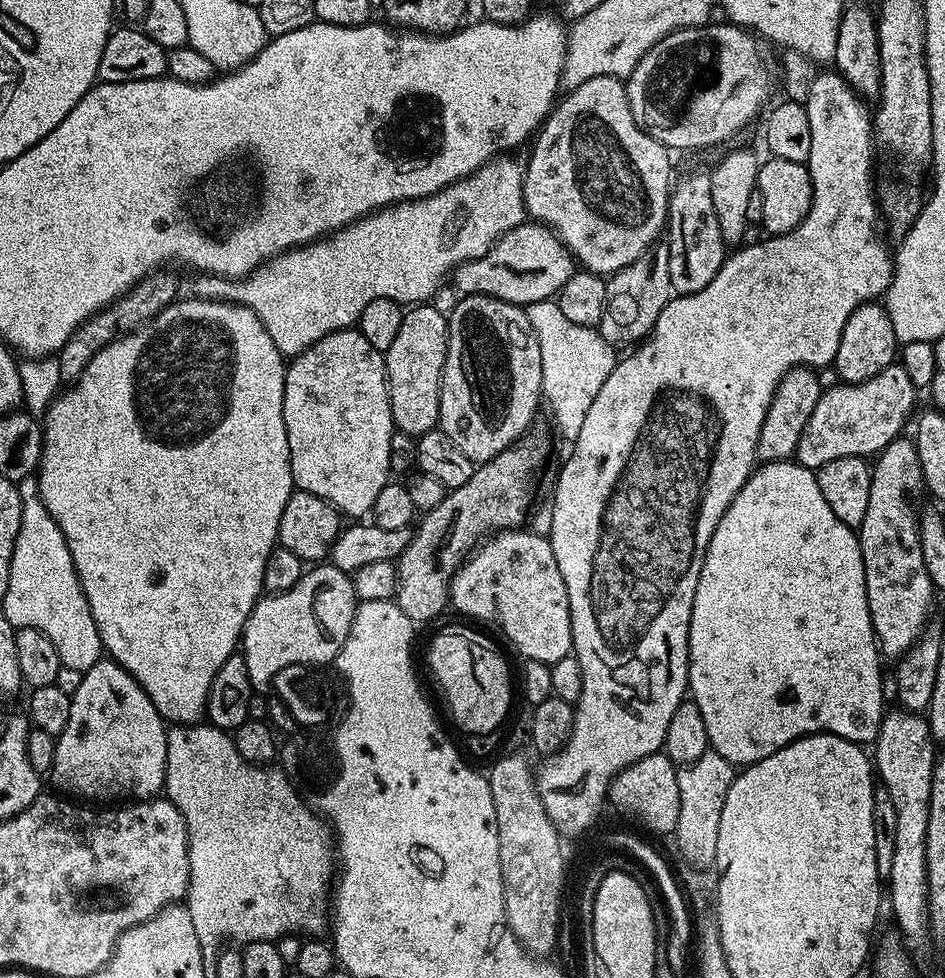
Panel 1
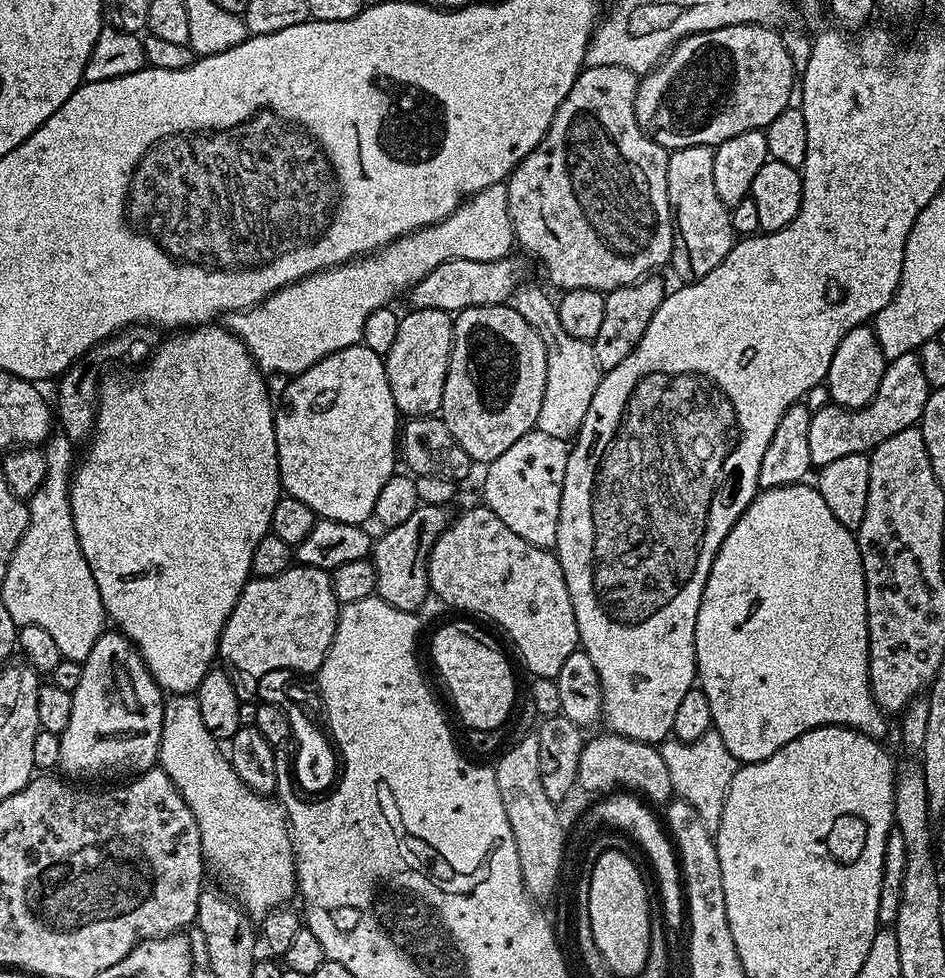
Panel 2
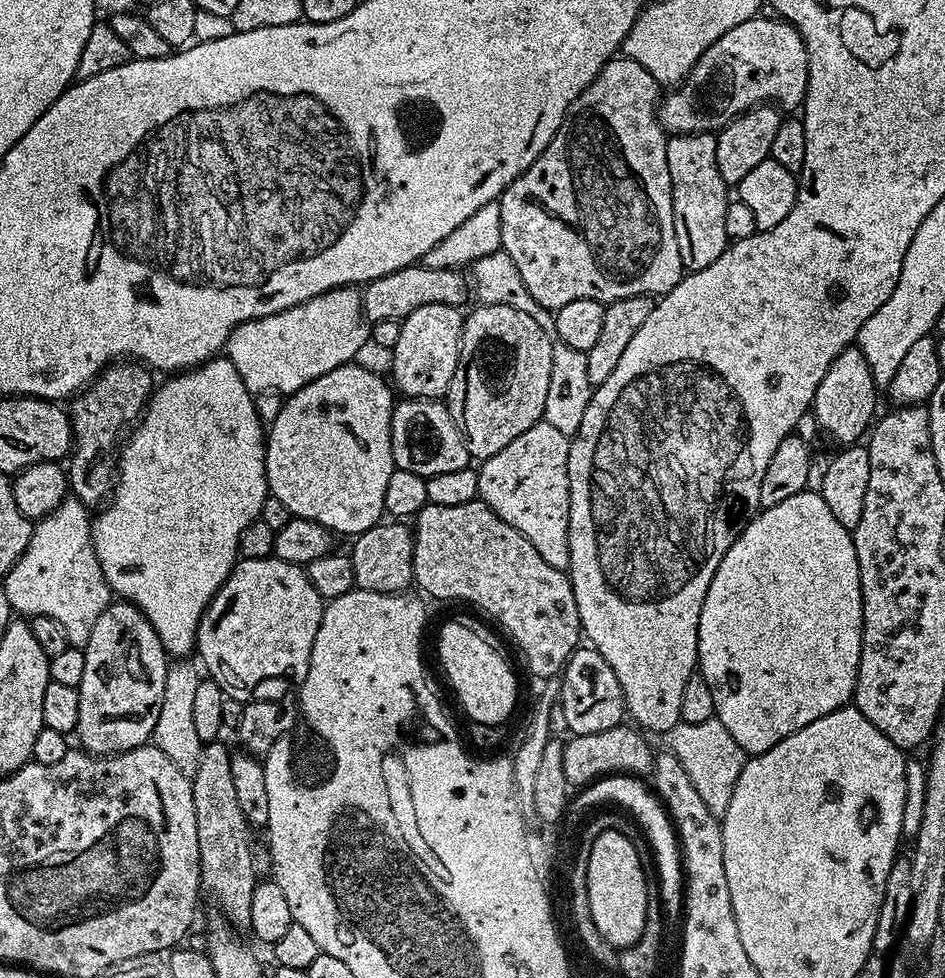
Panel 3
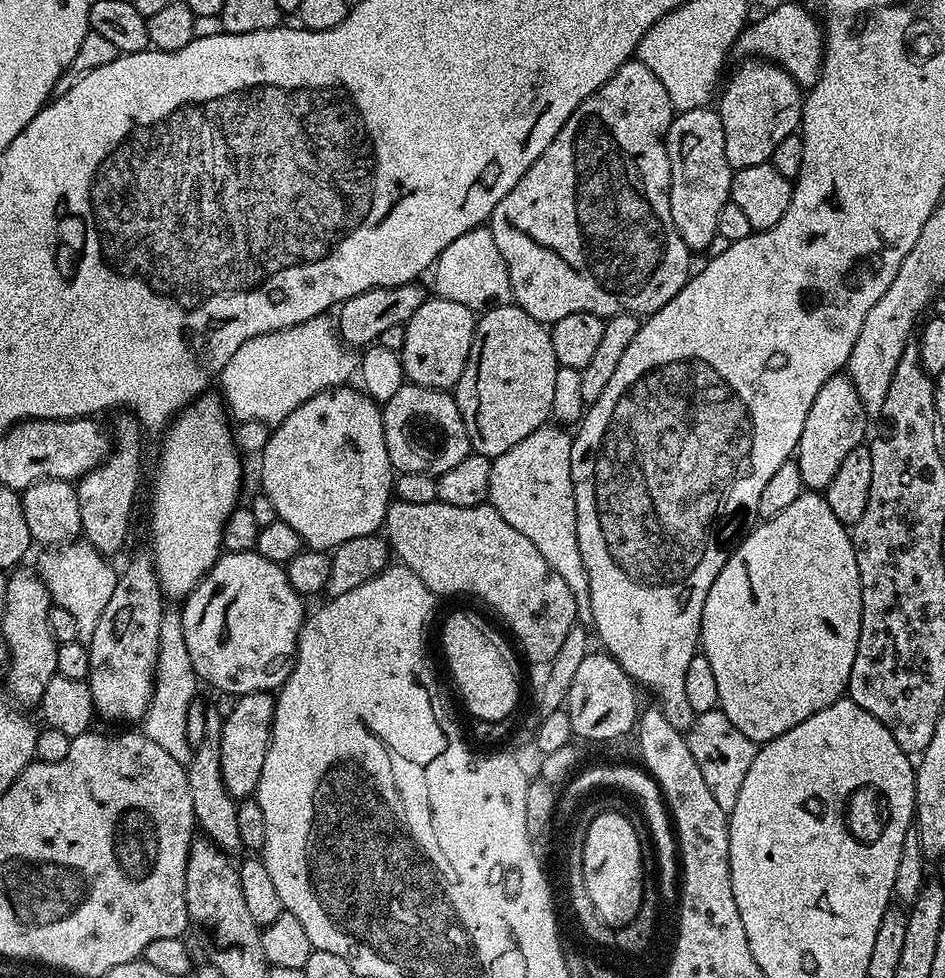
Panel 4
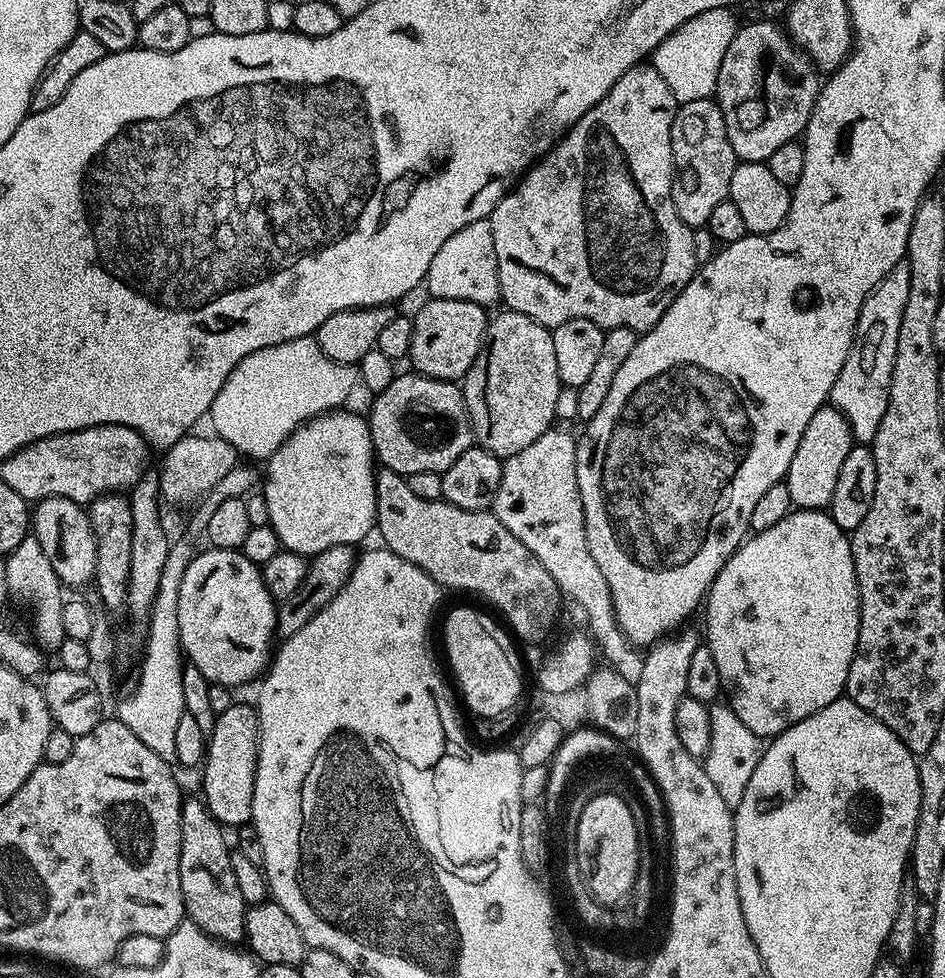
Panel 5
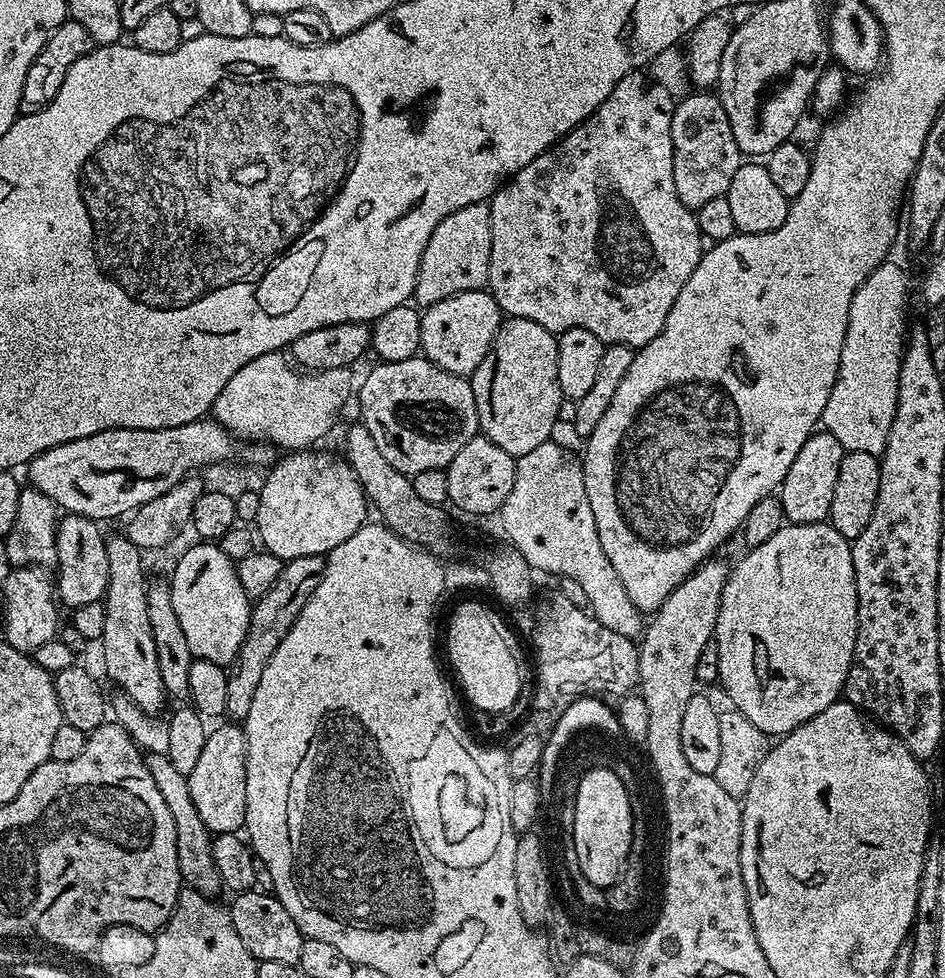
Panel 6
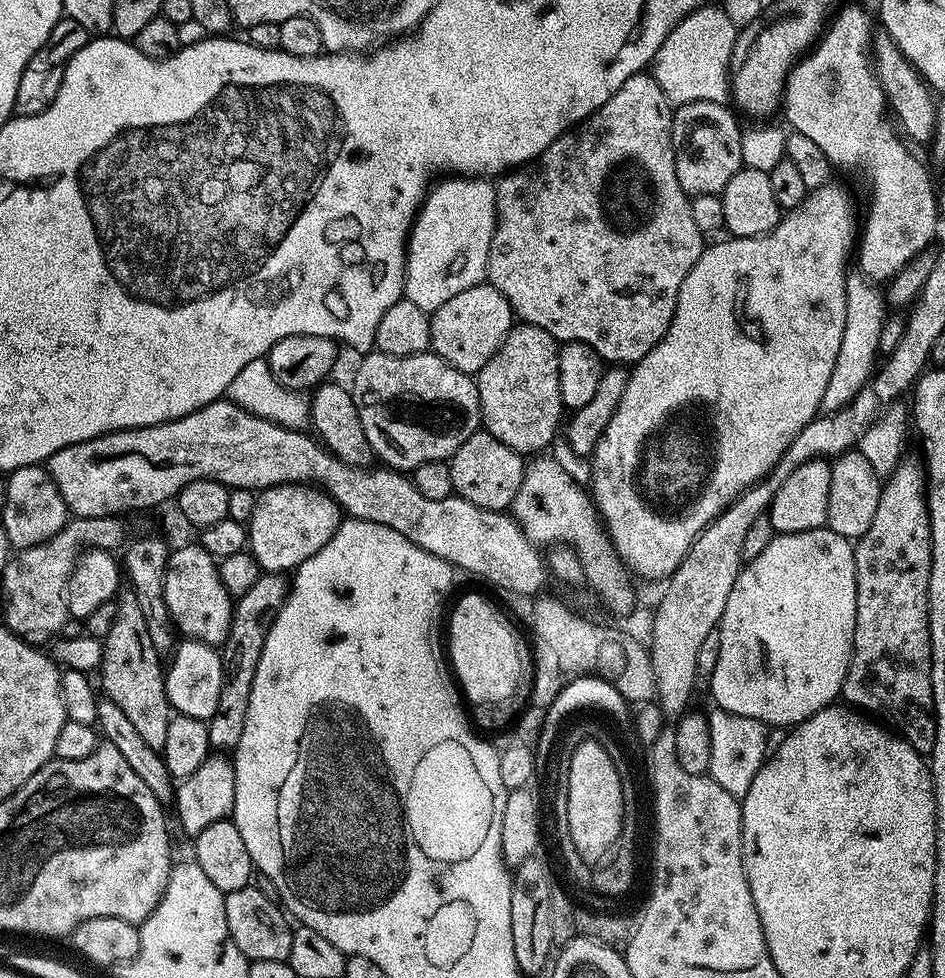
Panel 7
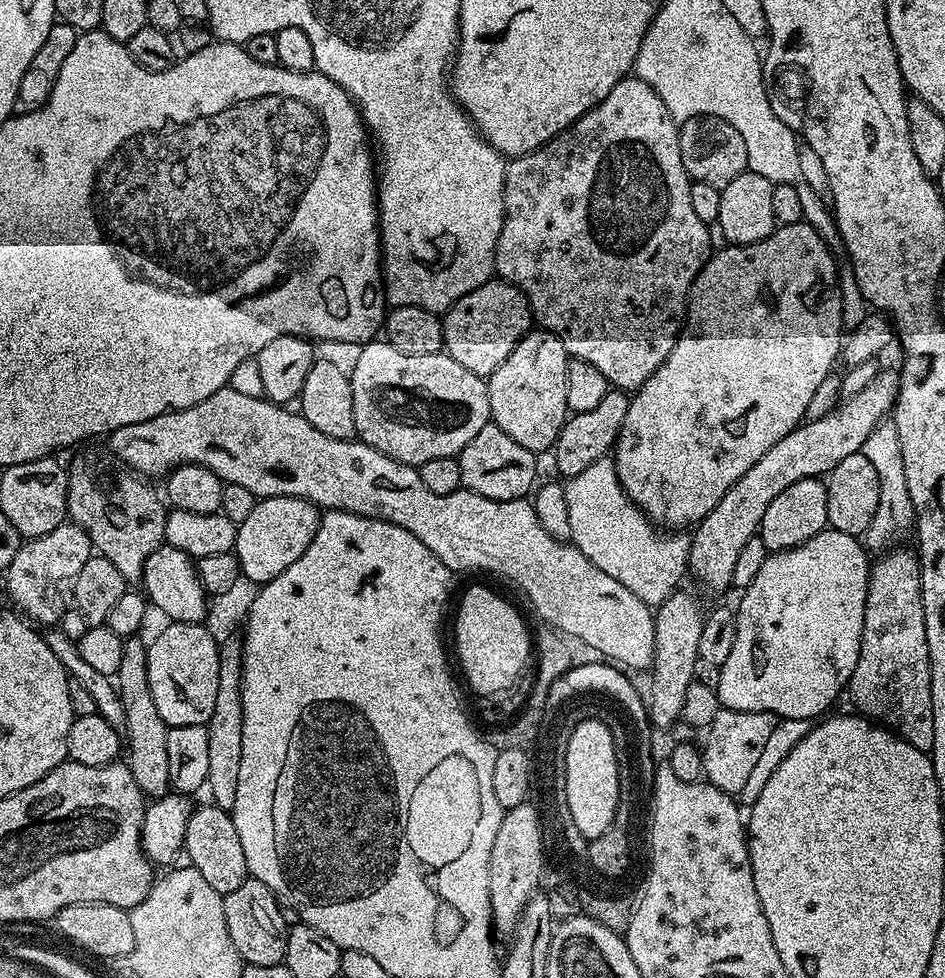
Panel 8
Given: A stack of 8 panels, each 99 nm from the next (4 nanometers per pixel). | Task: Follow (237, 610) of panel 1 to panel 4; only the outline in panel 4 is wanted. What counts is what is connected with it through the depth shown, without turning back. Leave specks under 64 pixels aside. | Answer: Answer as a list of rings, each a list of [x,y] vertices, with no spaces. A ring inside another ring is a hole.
[[[205,394],[193,400],[168,425],[160,444],[160,465],[152,476],[152,501],[148,504],[148,536],[152,539],[150,555],[161,593],[168,598],[187,597],[195,590],[196,583],[216,565],[222,554],[224,529],[238,507],[236,499],[240,496],[240,483],[246,478],[230,413],[223,399],[212,395]]]

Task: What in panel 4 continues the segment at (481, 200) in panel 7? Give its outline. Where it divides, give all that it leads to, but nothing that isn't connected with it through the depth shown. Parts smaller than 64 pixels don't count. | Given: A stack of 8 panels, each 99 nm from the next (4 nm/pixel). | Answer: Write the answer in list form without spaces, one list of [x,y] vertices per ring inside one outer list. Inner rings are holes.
[[[488,226],[471,228],[466,234],[454,238],[436,260],[435,295],[442,300],[459,302],[473,314],[483,314],[513,303],[510,274],[500,259],[500,251],[494,243],[492,229]]]

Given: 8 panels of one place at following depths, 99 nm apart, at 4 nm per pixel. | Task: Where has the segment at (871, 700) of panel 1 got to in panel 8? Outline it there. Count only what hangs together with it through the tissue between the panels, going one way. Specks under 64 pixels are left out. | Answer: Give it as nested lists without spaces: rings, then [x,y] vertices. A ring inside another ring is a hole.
[[[828,528],[819,532],[814,538],[802,542],[797,548],[785,552],[774,552],[768,555],[766,562],[762,562],[762,570],[758,570],[754,582],[743,589],[740,605],[735,605],[736,629],[734,630],[734,646],[726,662],[718,669],[717,680],[714,680],[716,697],[720,699],[723,707],[730,710],[746,710],[747,712],[769,712],[782,720],[807,720],[815,721],[829,711],[828,707],[839,698],[847,689],[848,680],[854,674],[854,666],[858,666],[860,653],[860,639],[862,638],[862,622],[866,610],[866,590],[868,589],[868,570],[870,556],[863,543],[850,534],[842,534],[838,530]]]

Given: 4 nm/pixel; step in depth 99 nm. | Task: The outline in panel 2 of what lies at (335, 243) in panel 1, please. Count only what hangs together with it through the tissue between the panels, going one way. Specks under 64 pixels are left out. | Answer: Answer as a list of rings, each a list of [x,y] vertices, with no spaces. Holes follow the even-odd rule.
[[[507,183],[495,184],[494,186],[486,186],[486,190],[482,190],[478,195],[473,196],[459,204],[444,220],[439,224],[431,224],[425,228],[419,228],[416,232],[411,232],[405,236],[398,237],[394,242],[390,242],[379,252],[369,254],[367,256],[358,256],[354,260],[348,260],[344,264],[335,264],[332,268],[323,268],[321,272],[310,274],[306,278],[297,280],[295,284],[287,284],[285,288],[278,289],[274,294],[270,294],[261,304],[256,304],[252,308],[245,308],[243,312],[230,312],[223,317],[223,327],[229,332],[236,335],[239,340],[248,348],[248,353],[256,360],[257,366],[265,373],[282,371],[288,376],[297,376],[299,372],[305,372],[310,366],[314,366],[314,362],[318,362],[322,358],[326,358],[330,354],[334,354],[338,350],[342,350],[346,346],[354,346],[361,343],[364,339],[364,327],[366,326],[366,318],[370,318],[370,314],[374,314],[374,310],[391,305],[392,299],[396,295],[407,293],[422,278],[426,278],[426,274],[430,274],[430,270],[434,270],[438,266],[442,266],[442,262],[450,262],[454,258],[470,258],[478,262],[490,262],[491,260],[503,260],[509,255],[508,252],[514,248],[514,237],[512,235],[512,219],[510,218],[510,210],[508,209],[508,186]]]

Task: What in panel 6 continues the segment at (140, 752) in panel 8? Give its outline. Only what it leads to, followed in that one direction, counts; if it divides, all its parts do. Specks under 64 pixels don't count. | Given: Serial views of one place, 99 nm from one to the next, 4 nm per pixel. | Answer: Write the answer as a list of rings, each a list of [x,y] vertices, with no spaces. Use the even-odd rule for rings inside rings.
[[[125,534],[109,535],[104,545],[106,563],[110,566],[110,578],[103,598],[106,606],[106,627],[102,629],[102,638],[99,641],[104,647],[104,668],[123,695],[134,701],[143,712],[156,714],[161,711],[159,708],[163,706],[164,700],[166,701],[166,693],[162,686],[162,674],[158,670],[158,650],[154,650],[154,634],[150,634],[150,614],[146,614],[149,581],[144,580],[144,556],[140,547]]]

